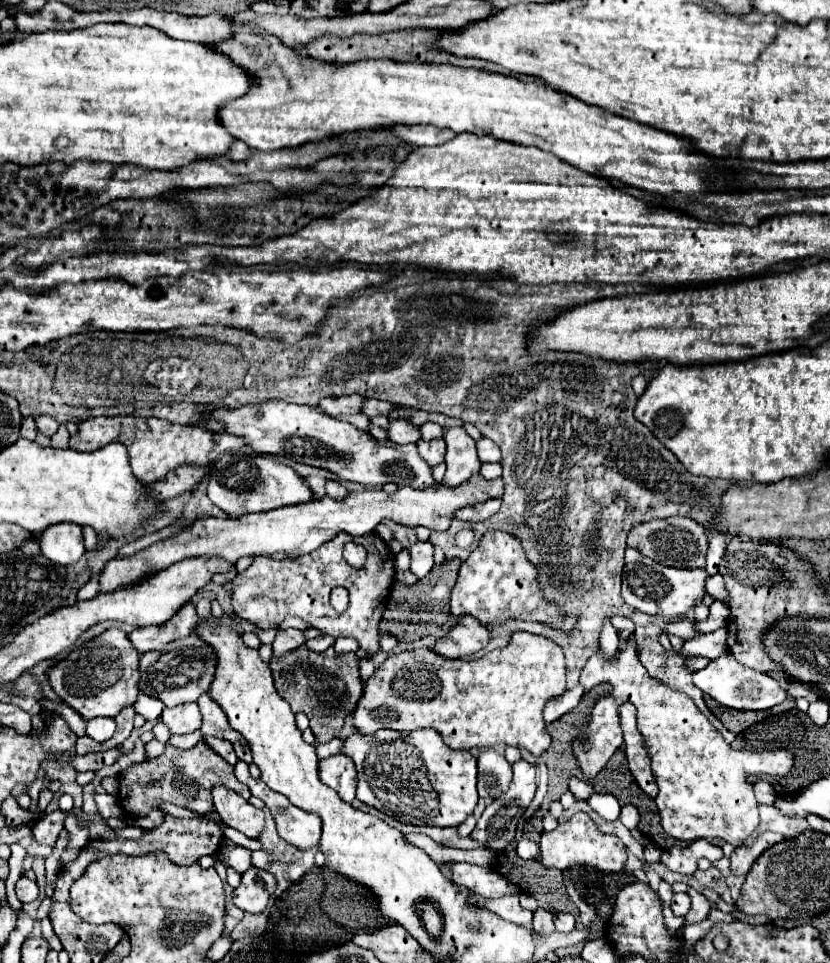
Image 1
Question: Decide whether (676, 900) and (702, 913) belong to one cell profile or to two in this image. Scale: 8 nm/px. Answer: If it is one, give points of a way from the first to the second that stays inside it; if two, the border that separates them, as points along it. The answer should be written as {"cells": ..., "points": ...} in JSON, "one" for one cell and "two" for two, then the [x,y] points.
{"cells":"two","points":[[684,916],[690,911],[692,905],[691,898],[687,893]]}

